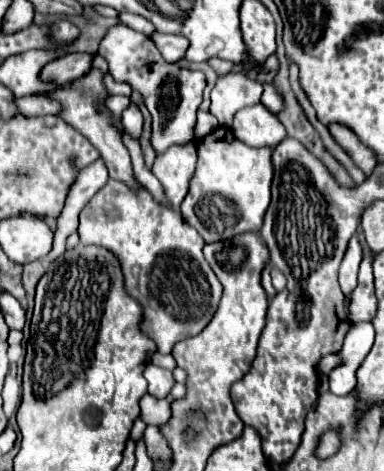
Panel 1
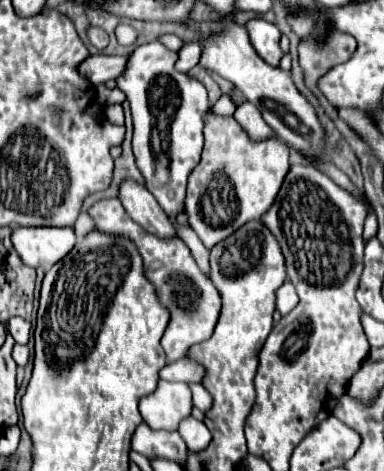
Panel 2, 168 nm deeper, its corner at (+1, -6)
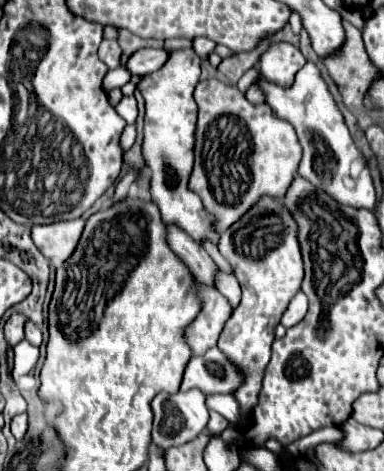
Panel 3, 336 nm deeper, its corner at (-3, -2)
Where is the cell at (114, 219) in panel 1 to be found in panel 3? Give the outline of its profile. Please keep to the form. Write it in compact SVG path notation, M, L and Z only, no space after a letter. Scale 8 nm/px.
M199 279L193 281L201 299L201 311L193 319L193 323L185 327L185 341L189 343L193 355L205 355L207 349L217 345L219 333L233 307L215 287L205 287L205 283L201 283Z

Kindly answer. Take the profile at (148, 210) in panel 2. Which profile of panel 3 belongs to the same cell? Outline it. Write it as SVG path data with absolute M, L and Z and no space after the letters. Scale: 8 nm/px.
M173 223L165 225L165 229L167 229L167 245L173 249L173 253L191 269L193 275L197 275L199 281L213 285L217 265L203 251L203 247L195 243L195 239L191 239L185 231L181 231L181 227L173 227Z

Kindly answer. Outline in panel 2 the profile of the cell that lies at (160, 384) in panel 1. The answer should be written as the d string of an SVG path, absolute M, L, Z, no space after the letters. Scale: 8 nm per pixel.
M159 381L155 395L143 397L139 411L153 431L177 431L179 423L191 415L191 389L185 383Z

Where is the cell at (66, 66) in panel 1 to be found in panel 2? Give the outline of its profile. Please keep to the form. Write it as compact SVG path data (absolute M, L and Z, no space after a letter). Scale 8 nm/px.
M91 55L87 63L81 65L81 73L95 85L117 79L127 69L127 57L109 57L109 55Z

